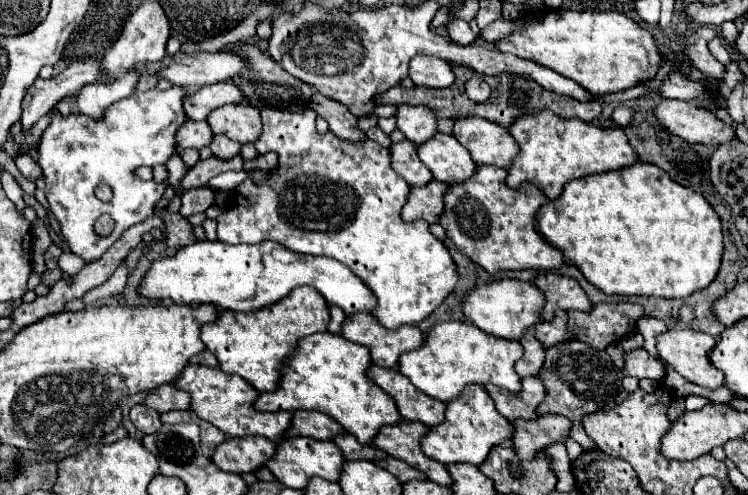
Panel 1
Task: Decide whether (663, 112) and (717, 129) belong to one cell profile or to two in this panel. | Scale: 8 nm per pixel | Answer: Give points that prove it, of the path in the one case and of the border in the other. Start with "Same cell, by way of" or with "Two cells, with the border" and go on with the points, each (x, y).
Same cell, by way of (690, 123)

